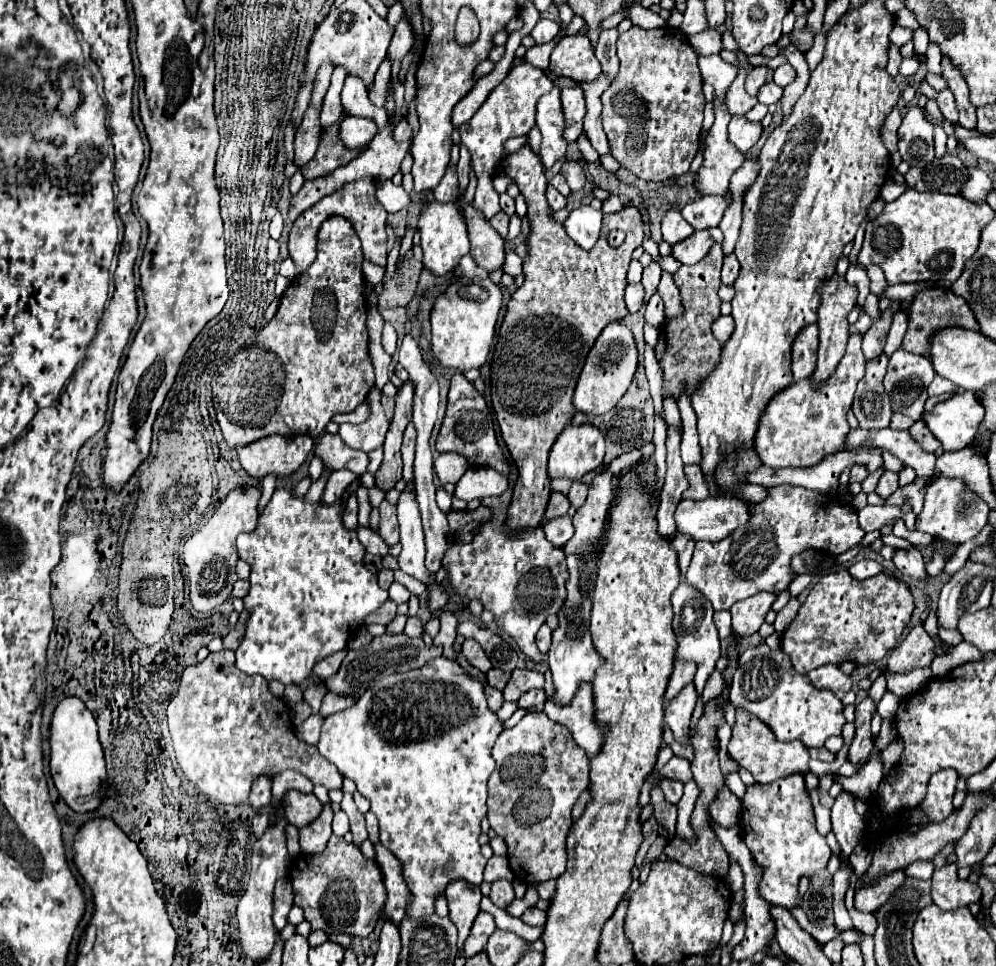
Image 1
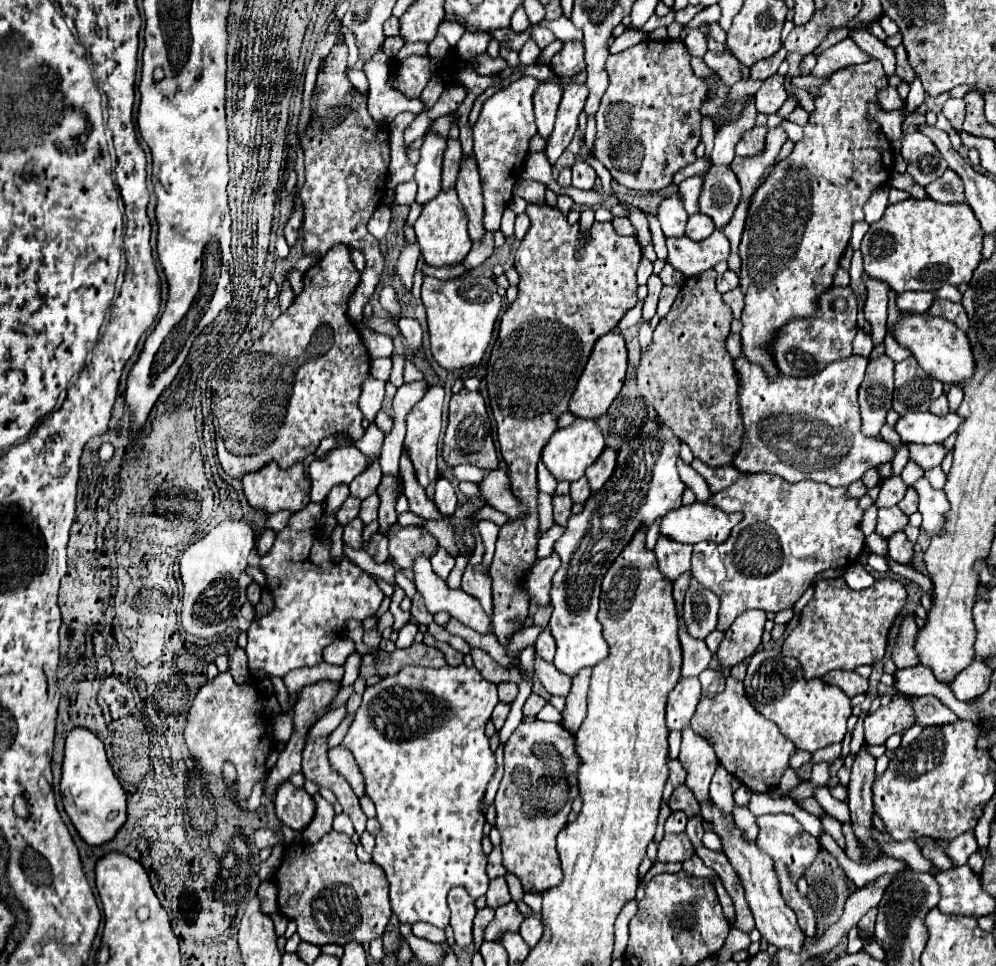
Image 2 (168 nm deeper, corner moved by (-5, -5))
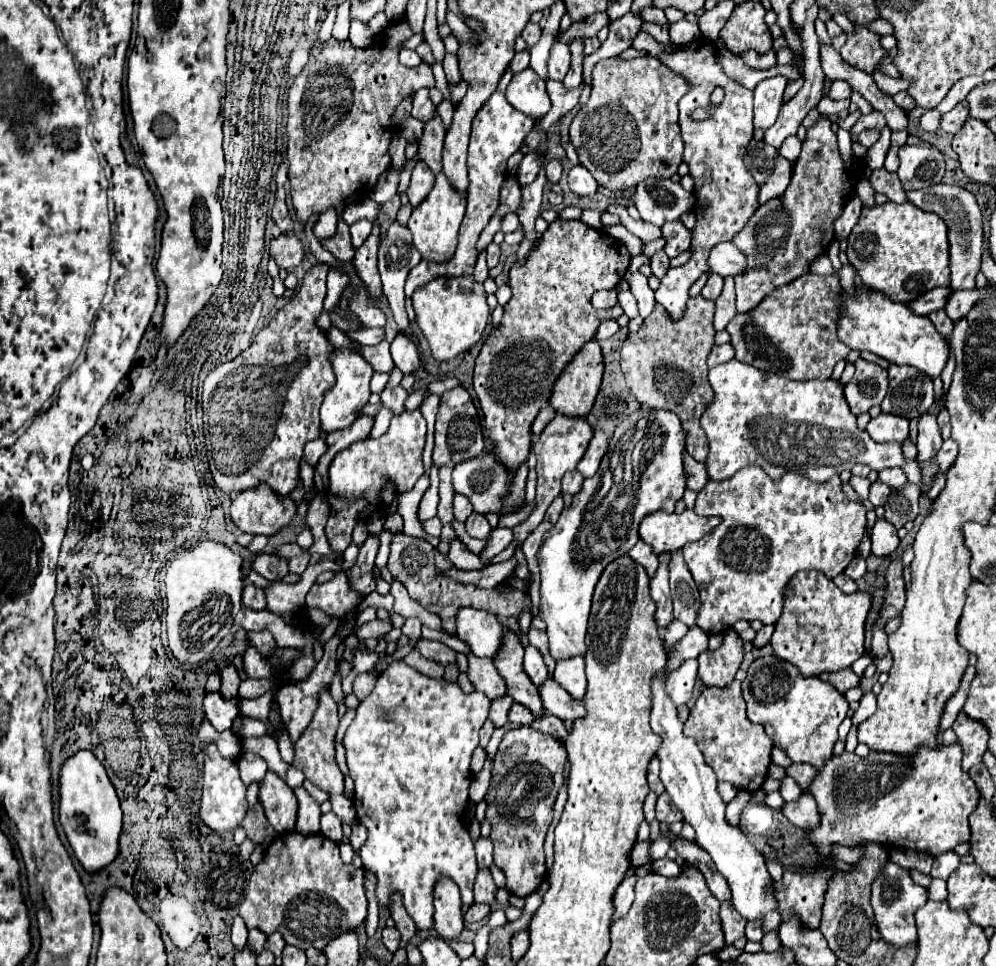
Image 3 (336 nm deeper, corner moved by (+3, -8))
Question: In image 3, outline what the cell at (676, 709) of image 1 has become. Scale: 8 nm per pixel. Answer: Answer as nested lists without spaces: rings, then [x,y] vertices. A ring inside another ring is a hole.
[[[688,659],[676,671],[672,671],[668,675],[668,679],[666,679],[666,693],[668,693],[668,697],[672,699],[672,703],[676,707],[688,705],[688,701],[692,697],[696,673],[698,673],[698,661],[696,659]]]

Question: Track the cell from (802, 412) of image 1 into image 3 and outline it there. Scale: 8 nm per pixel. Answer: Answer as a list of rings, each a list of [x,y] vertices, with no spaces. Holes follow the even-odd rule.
[[[732,359],[728,363],[722,363],[722,365],[712,367],[710,373],[708,373],[708,379],[710,379],[710,385],[712,385],[714,393],[716,393],[714,403],[702,415],[702,429],[706,431],[706,435],[710,439],[710,453],[708,453],[708,459],[706,459],[706,469],[708,469],[710,479],[722,481],[722,479],[732,477],[742,467],[760,465],[772,477],[772,481],[780,481],[780,477],[784,477],[784,473],[800,473],[800,475],[804,475],[804,477],[808,477],[808,479],[812,479],[816,483],[824,483],[828,479],[832,479],[834,475],[840,475],[844,469],[852,469],[854,465],[870,465],[870,469],[874,469],[874,471],[882,471],[882,469],[890,469],[890,467],[900,467],[908,475],[908,481],[920,487],[920,467],[916,465],[914,459],[910,459],[910,461],[904,459],[902,445],[900,443],[878,443],[878,441],[872,441],[872,437],[868,437],[866,431],[860,431],[856,427],[856,417],[848,409],[848,403],[846,403],[846,397],[844,397],[844,383],[840,379],[832,379],[830,377],[830,379],[824,379],[824,381],[820,381],[820,379],[812,379],[812,381],[790,381],[790,379],[780,377],[776,373],[768,373],[768,371],[762,371],[762,369],[756,369],[754,365],[742,363],[738,359]]]

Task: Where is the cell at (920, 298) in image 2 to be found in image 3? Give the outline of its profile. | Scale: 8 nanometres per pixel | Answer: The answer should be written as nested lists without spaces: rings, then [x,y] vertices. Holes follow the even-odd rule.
[[[936,287],[924,295],[920,295],[916,301],[910,301],[908,307],[918,315],[928,315],[932,311],[938,311],[946,305],[946,297],[952,293],[950,287]]]

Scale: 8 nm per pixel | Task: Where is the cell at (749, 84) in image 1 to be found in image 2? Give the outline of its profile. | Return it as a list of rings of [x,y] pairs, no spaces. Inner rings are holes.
[[[780,48],[772,58],[764,58],[764,60],[760,60],[760,62],[756,62],[756,64],[750,68],[750,78],[752,78],[752,80],[764,80],[764,78],[776,74],[776,70],[778,70],[778,66],[782,64],[782,60],[786,58],[786,54],[788,54],[788,52],[786,52],[784,48]]]

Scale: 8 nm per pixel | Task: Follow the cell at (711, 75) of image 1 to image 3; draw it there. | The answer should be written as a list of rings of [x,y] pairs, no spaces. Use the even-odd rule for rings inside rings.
[[[656,7],[644,9],[644,11],[642,11],[642,19],[644,19],[644,21],[650,21],[650,23],[658,23],[658,25],[662,25],[664,29],[670,29],[670,21],[666,19],[666,15],[664,15],[662,9],[656,9]]]

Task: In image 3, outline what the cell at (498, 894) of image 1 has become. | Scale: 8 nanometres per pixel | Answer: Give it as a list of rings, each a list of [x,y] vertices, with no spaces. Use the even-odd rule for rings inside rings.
[[[488,869],[478,871],[476,883],[474,883],[474,903],[492,905],[496,901],[496,891],[498,891],[498,887],[496,887],[490,871]]]

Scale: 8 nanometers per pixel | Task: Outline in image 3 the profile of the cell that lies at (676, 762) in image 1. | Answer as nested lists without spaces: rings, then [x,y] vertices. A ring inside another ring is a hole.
[[[654,756],[654,759],[650,761],[648,765],[648,785],[651,791],[654,791],[656,795],[661,795],[662,791],[665,791],[664,785],[659,777],[660,773],[660,759]]]

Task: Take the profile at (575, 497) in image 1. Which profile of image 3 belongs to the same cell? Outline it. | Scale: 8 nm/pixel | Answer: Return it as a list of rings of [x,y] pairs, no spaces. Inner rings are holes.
[[[570,471],[570,473],[566,473],[564,477],[562,477],[562,493],[566,495],[576,495],[576,493],[580,493],[580,485],[582,485],[582,481],[584,481],[584,477],[578,473],[578,471]]]

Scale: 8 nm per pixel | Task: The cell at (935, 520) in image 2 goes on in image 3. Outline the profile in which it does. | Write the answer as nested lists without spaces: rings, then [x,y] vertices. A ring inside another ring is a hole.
[[[884,469],[878,473],[880,481],[894,487],[894,489],[902,489],[906,483],[908,483],[908,477],[904,477],[904,471],[902,469]]]

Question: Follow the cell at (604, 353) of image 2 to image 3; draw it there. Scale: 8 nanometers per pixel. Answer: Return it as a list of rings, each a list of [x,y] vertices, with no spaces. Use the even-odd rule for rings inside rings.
[[[596,339],[588,341],[578,355],[570,361],[570,365],[562,371],[560,379],[554,385],[554,393],[550,399],[550,405],[566,415],[566,417],[588,417],[592,411],[592,403],[596,401],[596,393],[600,393],[600,381],[604,377],[604,357],[600,353],[600,345]]]

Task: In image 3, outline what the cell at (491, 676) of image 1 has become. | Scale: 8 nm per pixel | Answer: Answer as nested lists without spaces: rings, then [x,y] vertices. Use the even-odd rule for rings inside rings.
[[[504,695],[500,697],[500,701],[492,701],[490,705],[490,719],[496,727],[502,727],[508,723],[508,711],[512,707],[512,697]]]

